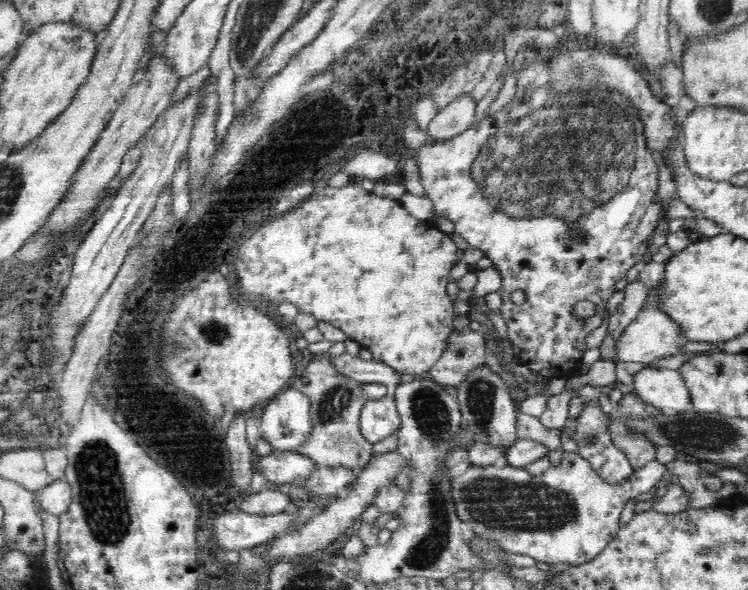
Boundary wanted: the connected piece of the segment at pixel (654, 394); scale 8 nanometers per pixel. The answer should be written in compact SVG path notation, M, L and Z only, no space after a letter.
M644 368L634 382L635 394L644 402L668 413L693 410L692 396L680 370Z

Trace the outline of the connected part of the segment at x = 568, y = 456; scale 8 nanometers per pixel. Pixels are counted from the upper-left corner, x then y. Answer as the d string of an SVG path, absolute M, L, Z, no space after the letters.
M564 452L558 466L550 465L546 472L532 477L525 468L510 464L491 464L488 468L468 466L460 475L453 476L453 498L458 517L472 530L500 543L511 554L527 554L540 566L576 566L593 558L613 539L620 528L620 516L628 500L649 493L663 478L666 465L656 459L633 469L632 476L624 482L610 483L603 473L594 470L587 458L576 452Z

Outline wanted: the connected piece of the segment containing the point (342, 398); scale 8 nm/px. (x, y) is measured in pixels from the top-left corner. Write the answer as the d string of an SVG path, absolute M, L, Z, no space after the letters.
M328 355L315 357L306 366L306 368L299 368L295 377L291 379L289 387L306 394L311 400L311 416L313 419L314 429L313 434L308 442L304 442L296 453L302 453L310 459L314 459L318 465L328 466L343 466L350 467L364 467L370 462L370 459L375 454L373 451L373 444L364 438L361 434L361 411L367 402L367 397L362 391L362 386L356 380L344 376L340 370L335 366Z

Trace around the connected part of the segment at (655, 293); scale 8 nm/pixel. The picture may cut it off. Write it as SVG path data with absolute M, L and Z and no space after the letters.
M664 278L658 284L649 288L645 305L640 309L638 316L624 329L624 334L617 341L616 356L613 360L622 362L642 362L647 365L661 358L672 358L679 354L686 354L686 343L683 328L680 328L670 315L660 306L659 301L664 299L667 290L664 289Z

